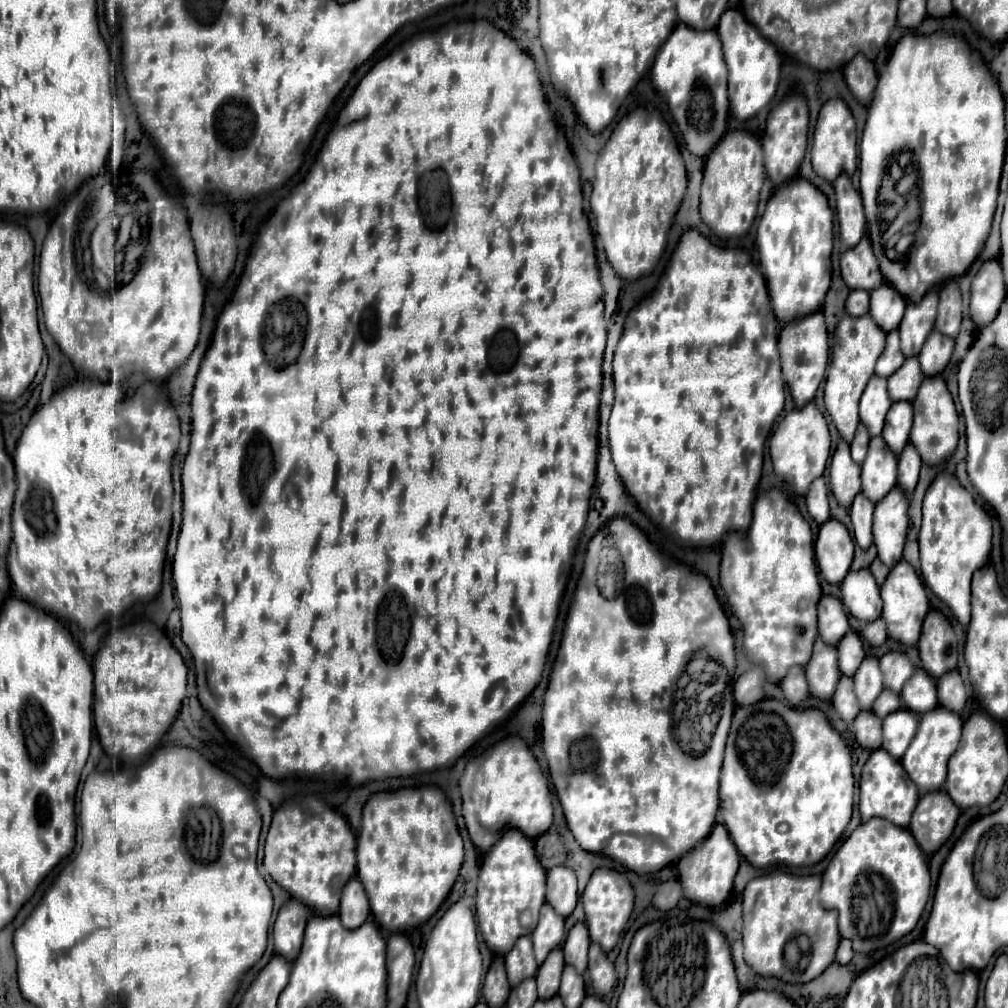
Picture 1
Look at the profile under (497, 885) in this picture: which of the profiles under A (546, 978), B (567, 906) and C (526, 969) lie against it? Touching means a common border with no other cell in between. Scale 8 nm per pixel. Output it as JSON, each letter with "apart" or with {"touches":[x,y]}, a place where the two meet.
{"A":"apart","B":{"touches":[545,885]},"C":{"touches":[516,941]}}

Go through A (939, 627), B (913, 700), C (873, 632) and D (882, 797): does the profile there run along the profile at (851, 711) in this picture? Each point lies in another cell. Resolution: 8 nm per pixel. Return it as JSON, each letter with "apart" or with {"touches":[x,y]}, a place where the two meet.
{"A":"apart","B":"apart","C":"apart","D":"apart"}

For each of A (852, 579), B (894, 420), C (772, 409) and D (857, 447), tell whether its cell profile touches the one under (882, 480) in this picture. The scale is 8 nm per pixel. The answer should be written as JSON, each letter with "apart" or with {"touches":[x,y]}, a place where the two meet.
{"A":"apart","B":{"touches":[889,445]},"C":"apart","D":{"touches":[866,451]}}

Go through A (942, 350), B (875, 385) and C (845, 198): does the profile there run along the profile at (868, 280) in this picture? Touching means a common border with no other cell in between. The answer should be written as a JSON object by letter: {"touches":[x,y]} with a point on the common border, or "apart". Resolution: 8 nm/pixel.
{"A":"apart","B":"apart","C":{"touches":[857,242]}}

